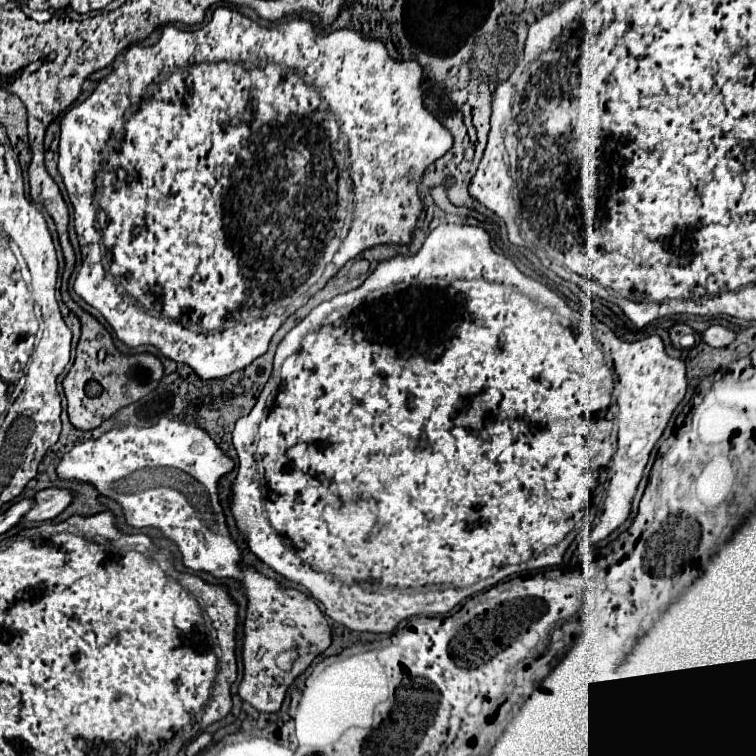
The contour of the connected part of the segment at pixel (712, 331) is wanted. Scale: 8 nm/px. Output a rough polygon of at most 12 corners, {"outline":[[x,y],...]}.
{"outline":[[713,324],[703,332],[703,342],[725,348],[737,334],[731,328]]}

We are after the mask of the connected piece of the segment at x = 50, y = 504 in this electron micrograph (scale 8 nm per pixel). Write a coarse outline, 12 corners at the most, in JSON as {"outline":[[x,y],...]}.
{"outline":[[65,488],[35,494],[35,506],[23,522],[59,516],[75,494]]}

